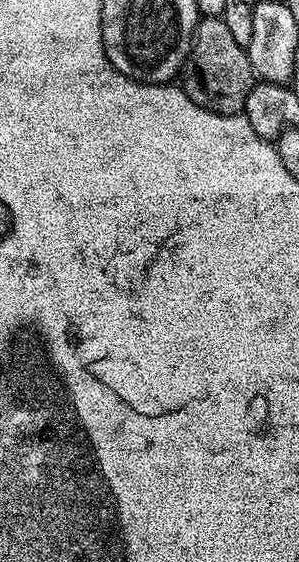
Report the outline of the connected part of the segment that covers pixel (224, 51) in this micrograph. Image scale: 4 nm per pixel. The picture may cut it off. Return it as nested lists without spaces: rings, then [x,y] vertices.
[[[203,16],[194,27],[194,41],[182,65],[181,87],[186,89],[188,98],[201,108],[207,108],[221,116],[236,116],[245,109],[248,94],[256,77],[246,50],[232,38],[228,26],[217,16]]]

